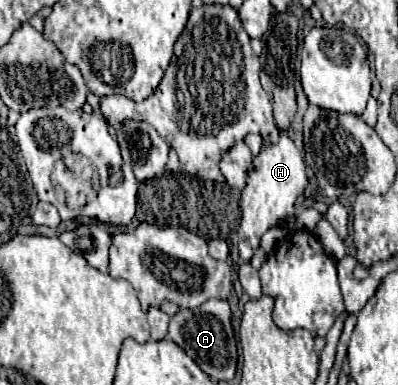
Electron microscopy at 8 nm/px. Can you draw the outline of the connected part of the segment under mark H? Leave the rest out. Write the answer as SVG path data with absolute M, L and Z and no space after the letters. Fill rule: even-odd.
M280 129L278 141L264 139L262 151L252 157L252 169L248 171L246 187L242 189L242 201L240 201L242 221L240 221L240 229L238 229L238 239L240 239L238 249L240 249L240 257L244 261L252 259L252 255L260 243L260 237L270 227L276 227L282 219L286 219L288 215L294 215L294 203L304 193L306 185L308 185L306 165L304 165L302 153L294 145L290 133L286 129Z

